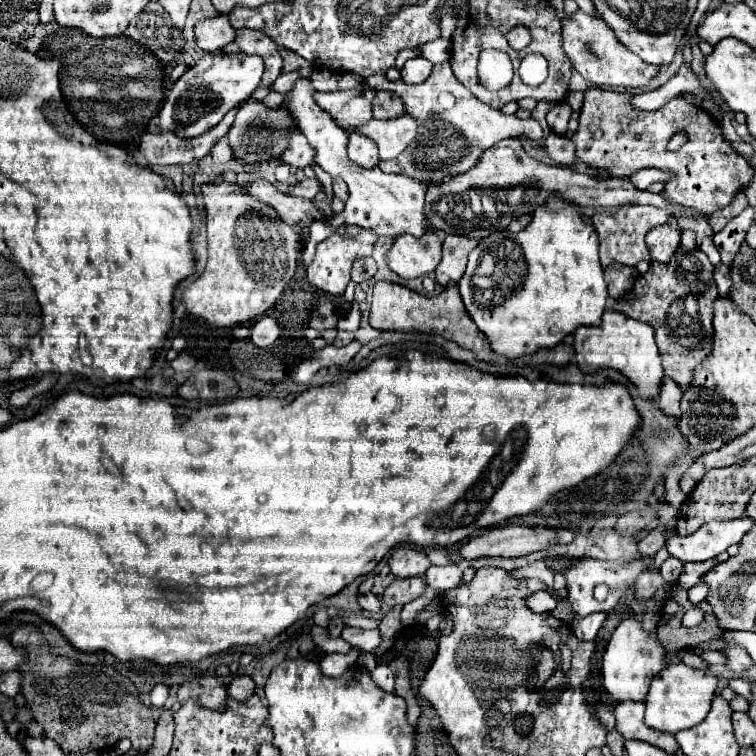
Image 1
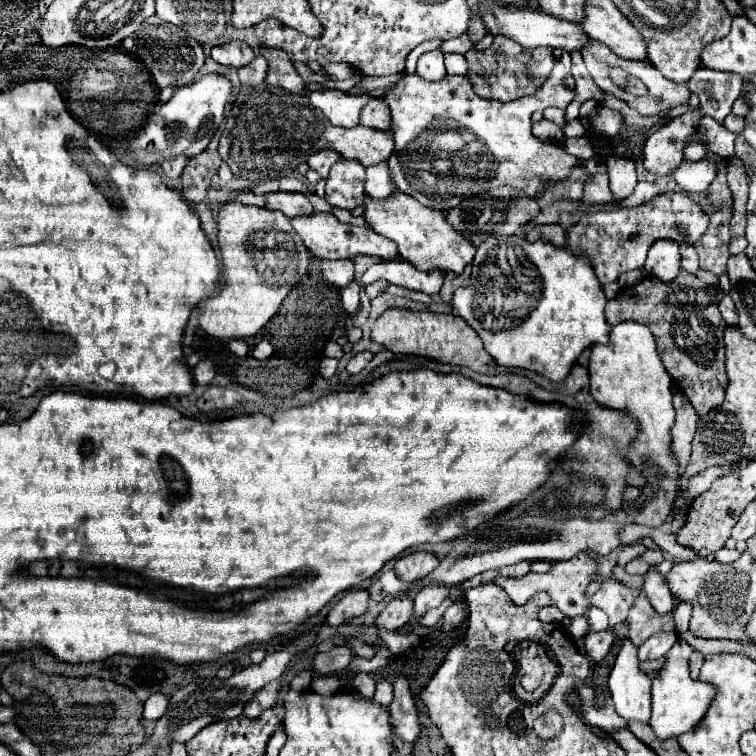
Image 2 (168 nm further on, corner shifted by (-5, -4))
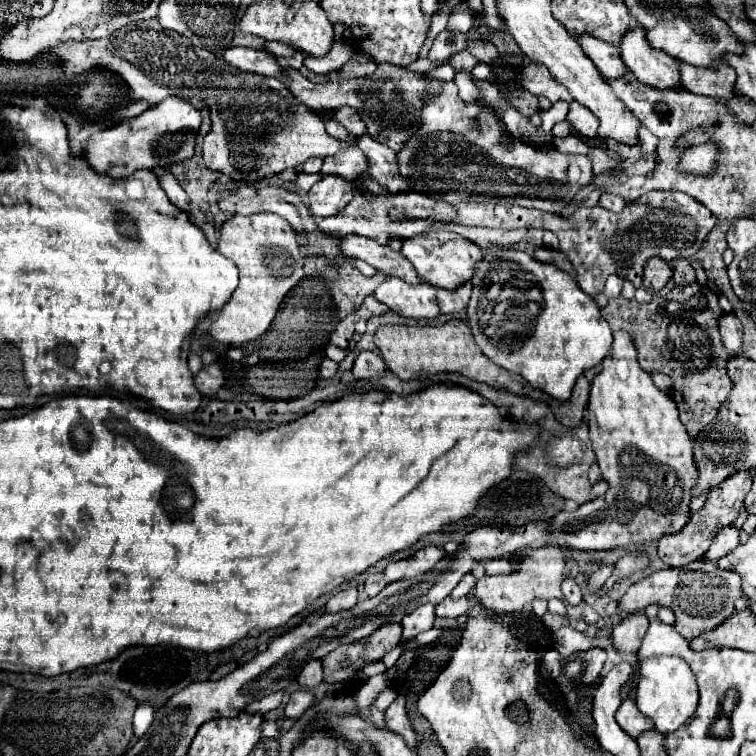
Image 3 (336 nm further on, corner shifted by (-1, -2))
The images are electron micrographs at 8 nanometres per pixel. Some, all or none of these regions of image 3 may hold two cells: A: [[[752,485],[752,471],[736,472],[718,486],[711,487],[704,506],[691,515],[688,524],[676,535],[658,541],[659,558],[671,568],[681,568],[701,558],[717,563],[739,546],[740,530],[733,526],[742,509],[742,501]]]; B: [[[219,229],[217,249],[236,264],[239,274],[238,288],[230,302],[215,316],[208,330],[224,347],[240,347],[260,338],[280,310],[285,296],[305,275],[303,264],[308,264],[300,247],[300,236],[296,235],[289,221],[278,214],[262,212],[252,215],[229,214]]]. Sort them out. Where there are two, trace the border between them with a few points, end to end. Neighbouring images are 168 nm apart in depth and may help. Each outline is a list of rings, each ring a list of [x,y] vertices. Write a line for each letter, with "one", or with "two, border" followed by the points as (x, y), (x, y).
A: two, border (732, 525), (723, 527), (714, 536), (704, 552), (704, 557)
B: one

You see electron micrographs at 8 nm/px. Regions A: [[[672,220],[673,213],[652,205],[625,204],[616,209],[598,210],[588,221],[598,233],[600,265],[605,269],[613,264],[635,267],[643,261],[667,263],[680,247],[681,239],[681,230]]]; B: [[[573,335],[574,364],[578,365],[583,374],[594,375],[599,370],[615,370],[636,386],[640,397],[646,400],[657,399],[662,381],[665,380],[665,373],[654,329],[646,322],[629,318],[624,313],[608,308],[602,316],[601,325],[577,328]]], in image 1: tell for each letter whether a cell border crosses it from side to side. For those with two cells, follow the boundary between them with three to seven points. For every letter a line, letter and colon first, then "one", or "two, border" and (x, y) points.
A: two, border (672, 221), (655, 225), (644, 236), (650, 260)
B: one

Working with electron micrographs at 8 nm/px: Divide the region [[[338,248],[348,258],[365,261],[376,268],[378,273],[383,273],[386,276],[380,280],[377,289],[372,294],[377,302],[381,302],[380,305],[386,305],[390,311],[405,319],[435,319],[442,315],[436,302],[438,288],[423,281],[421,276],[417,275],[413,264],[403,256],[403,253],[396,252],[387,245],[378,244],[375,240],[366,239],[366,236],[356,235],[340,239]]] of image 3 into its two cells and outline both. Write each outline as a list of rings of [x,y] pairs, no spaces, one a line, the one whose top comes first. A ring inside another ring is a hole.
[[[354,235],[340,239],[338,248],[348,258],[365,261],[386,277],[401,279],[406,284],[413,285],[424,282],[403,253],[396,252],[387,245],[378,244],[375,240],[366,239],[366,236]]]
[[[385,277],[372,295],[377,302],[381,302],[380,305],[386,305],[402,318],[435,319],[442,315],[436,302],[437,290],[425,281],[413,285],[401,279]]]

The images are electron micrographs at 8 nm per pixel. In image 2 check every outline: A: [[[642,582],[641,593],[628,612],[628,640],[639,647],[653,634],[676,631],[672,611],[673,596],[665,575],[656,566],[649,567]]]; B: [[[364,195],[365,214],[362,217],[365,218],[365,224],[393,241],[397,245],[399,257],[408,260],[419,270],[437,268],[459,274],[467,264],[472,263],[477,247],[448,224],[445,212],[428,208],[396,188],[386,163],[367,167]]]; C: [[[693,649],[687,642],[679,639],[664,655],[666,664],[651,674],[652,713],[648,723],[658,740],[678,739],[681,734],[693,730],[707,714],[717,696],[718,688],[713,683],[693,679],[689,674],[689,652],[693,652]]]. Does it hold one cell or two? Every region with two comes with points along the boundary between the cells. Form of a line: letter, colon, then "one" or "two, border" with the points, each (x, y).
A: two, border (641, 592), (648, 598), (654, 609), (660, 612), (668, 611), (671, 613)
B: two, border (396, 188), (385, 197), (373, 197), (368, 194), (365, 196)
C: one

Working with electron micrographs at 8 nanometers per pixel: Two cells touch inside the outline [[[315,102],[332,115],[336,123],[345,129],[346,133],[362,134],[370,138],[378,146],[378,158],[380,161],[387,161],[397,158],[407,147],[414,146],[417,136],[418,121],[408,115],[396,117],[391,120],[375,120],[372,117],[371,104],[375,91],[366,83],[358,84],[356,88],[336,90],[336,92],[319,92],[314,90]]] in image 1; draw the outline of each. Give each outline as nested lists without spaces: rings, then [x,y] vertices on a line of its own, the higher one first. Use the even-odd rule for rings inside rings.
[[[366,83],[336,92],[314,90],[314,95],[316,104],[332,115],[342,129],[362,126],[373,119],[371,104],[375,91]]]
[[[408,115],[391,120],[370,119],[358,127],[345,128],[346,133],[362,134],[378,146],[378,158],[387,161],[397,158],[407,147],[414,146],[418,121]]]

